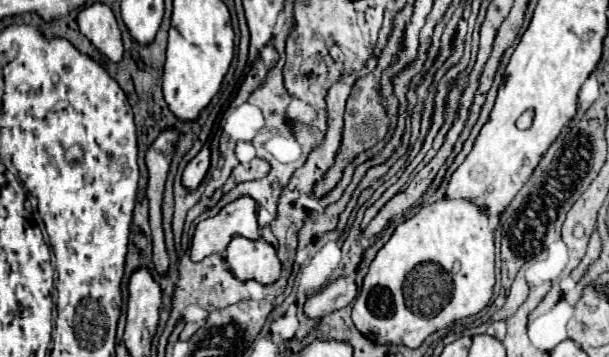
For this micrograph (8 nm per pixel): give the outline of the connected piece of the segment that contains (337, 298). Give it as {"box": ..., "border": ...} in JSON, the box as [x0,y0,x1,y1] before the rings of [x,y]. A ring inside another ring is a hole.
{"box":[303,278,357,320],"border":[[[339,278],[333,284],[325,286],[321,292],[317,292],[315,296],[307,298],[303,312],[307,318],[321,320],[325,314],[345,308],[349,302],[353,302],[355,294],[357,294],[357,286],[353,282],[347,282],[345,278]]]}

